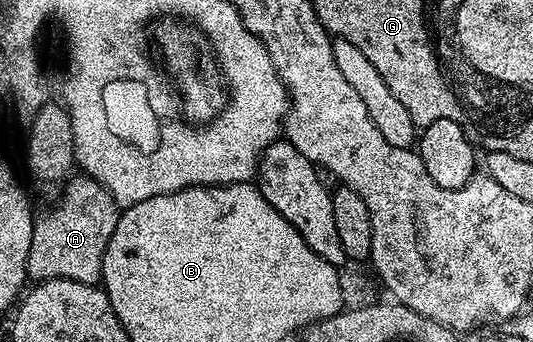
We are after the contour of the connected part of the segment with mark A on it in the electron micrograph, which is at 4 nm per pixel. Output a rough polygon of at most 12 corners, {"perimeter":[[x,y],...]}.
{"perimeter":[[70,176],[34,220],[28,276],[96,285],[119,207]]}

